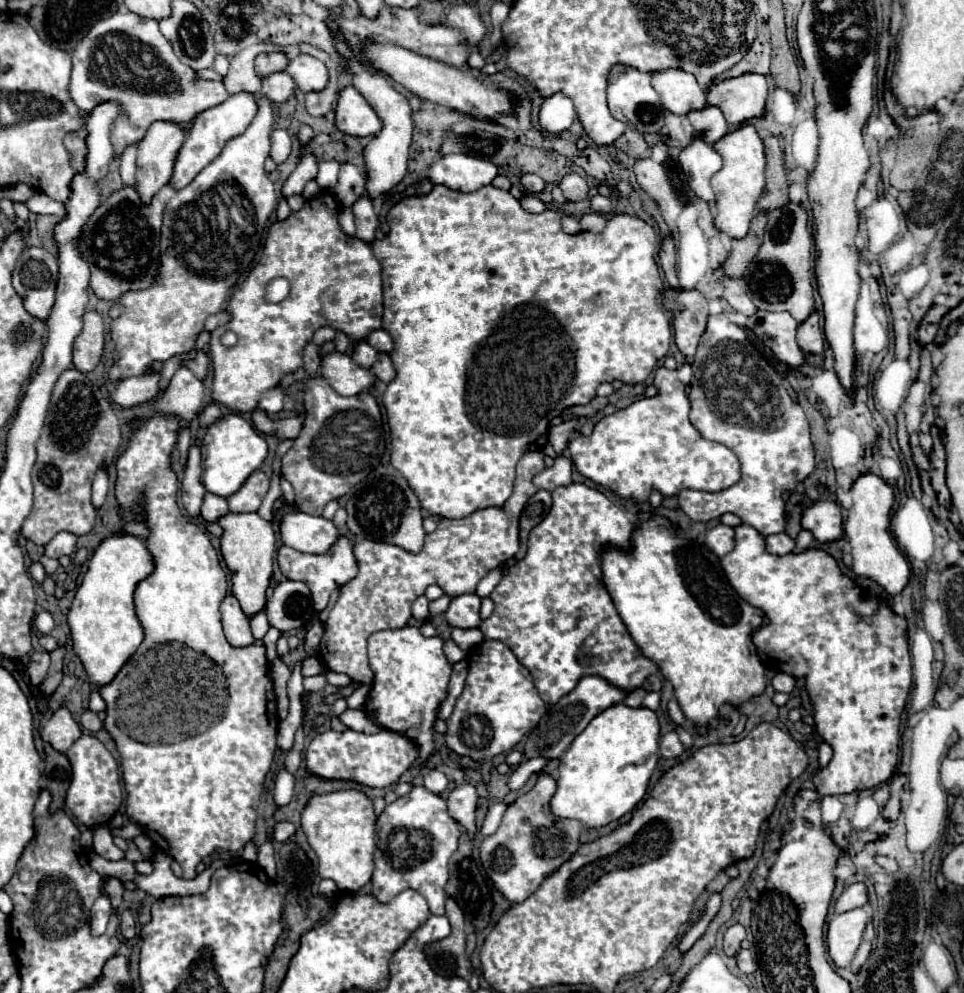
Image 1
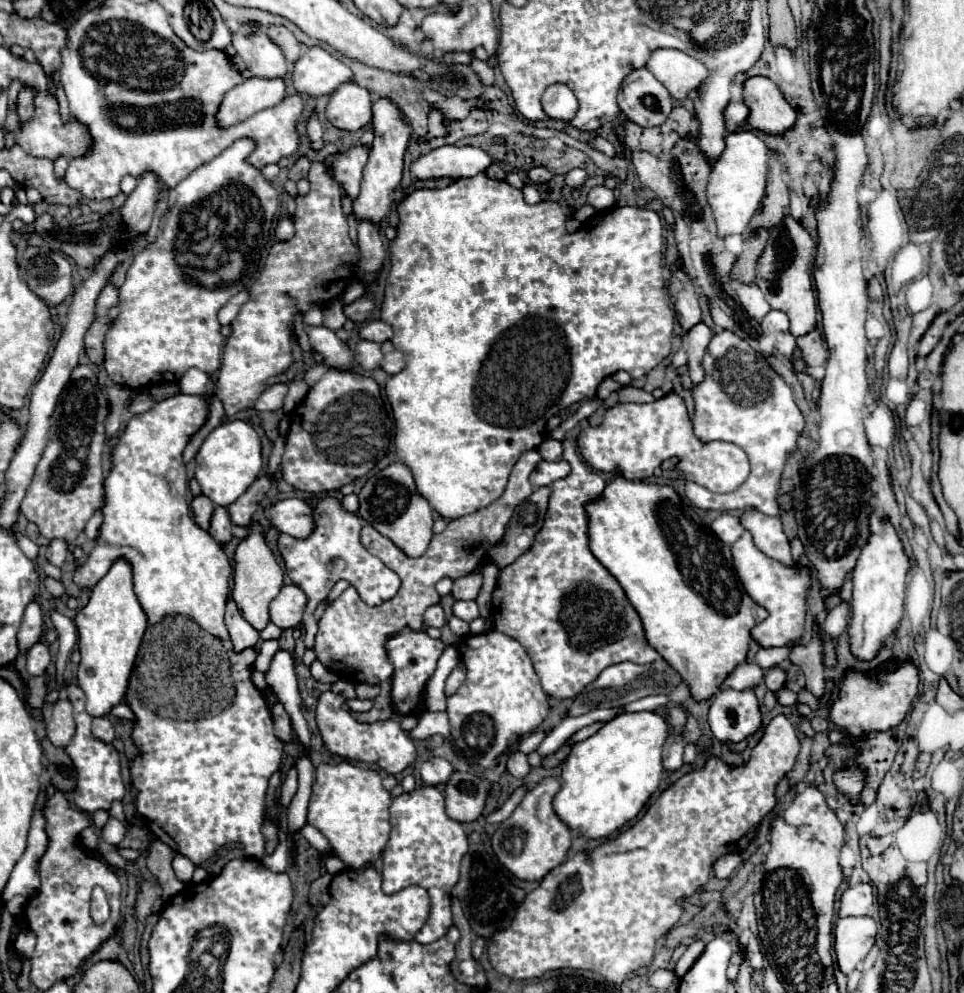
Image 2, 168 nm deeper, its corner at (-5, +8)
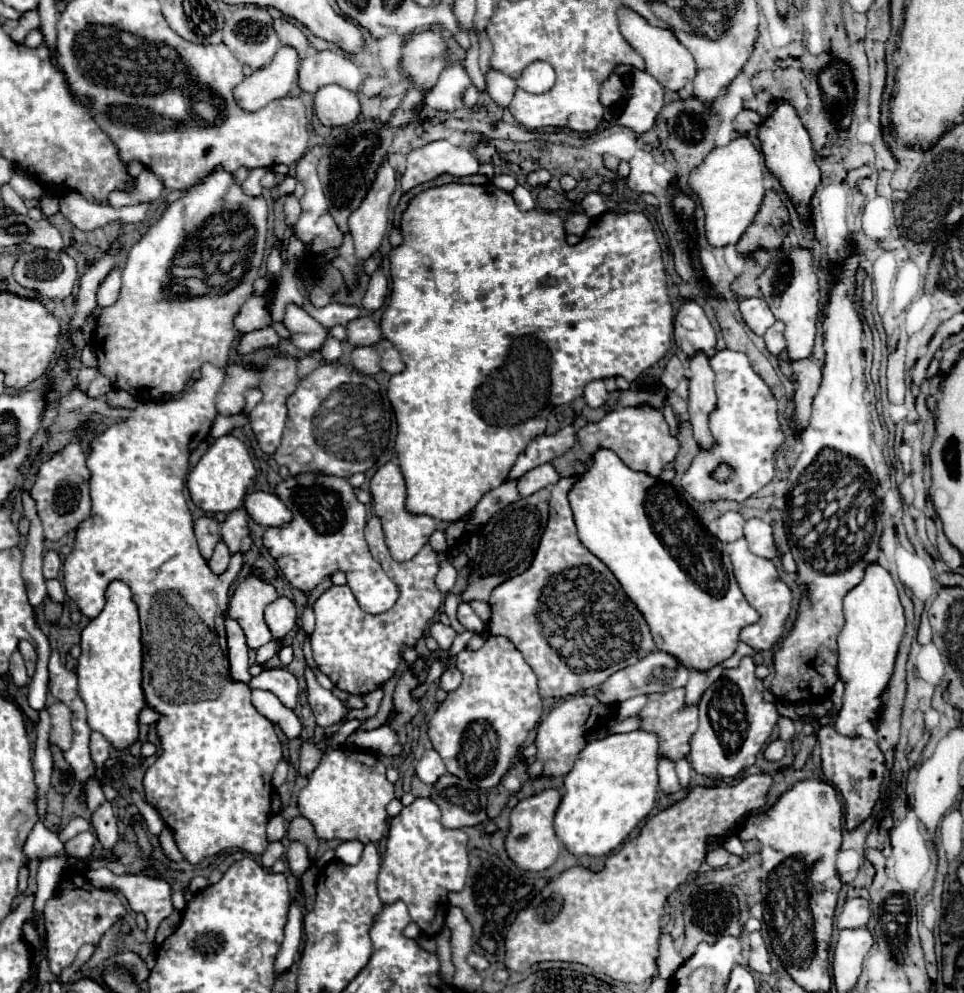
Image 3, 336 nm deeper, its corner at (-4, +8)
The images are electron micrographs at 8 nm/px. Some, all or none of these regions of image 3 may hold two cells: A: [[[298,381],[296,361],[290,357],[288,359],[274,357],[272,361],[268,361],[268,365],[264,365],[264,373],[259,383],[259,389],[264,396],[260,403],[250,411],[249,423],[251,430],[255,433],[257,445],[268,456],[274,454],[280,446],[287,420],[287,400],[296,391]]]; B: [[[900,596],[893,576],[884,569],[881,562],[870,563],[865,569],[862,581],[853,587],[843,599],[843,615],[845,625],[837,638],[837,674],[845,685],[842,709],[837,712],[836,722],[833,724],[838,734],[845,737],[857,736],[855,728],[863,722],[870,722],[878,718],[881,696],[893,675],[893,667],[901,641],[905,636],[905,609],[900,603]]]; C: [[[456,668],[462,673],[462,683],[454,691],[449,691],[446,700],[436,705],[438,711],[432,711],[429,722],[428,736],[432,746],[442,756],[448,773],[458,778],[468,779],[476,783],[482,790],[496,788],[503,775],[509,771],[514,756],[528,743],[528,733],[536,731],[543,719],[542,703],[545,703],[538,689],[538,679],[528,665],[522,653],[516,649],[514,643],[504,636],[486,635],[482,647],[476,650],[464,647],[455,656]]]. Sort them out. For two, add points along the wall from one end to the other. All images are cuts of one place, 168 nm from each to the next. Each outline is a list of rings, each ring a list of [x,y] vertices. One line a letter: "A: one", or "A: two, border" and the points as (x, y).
A: one
B: one
C: one

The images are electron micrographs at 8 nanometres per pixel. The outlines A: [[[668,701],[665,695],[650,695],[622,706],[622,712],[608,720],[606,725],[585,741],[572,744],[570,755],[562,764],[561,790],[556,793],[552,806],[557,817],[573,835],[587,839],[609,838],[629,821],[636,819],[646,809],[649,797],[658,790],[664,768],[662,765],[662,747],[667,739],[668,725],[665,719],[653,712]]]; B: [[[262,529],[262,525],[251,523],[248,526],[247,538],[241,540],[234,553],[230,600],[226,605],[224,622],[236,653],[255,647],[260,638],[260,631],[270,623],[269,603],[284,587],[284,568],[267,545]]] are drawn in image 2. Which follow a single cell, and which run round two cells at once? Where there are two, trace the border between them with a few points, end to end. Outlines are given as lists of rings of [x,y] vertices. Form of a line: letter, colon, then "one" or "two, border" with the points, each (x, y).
A: two, border (622, 712), (641, 710), (650, 710), (652, 712)
B: two, border (230, 600), (235, 604), (240, 614), (259, 632)

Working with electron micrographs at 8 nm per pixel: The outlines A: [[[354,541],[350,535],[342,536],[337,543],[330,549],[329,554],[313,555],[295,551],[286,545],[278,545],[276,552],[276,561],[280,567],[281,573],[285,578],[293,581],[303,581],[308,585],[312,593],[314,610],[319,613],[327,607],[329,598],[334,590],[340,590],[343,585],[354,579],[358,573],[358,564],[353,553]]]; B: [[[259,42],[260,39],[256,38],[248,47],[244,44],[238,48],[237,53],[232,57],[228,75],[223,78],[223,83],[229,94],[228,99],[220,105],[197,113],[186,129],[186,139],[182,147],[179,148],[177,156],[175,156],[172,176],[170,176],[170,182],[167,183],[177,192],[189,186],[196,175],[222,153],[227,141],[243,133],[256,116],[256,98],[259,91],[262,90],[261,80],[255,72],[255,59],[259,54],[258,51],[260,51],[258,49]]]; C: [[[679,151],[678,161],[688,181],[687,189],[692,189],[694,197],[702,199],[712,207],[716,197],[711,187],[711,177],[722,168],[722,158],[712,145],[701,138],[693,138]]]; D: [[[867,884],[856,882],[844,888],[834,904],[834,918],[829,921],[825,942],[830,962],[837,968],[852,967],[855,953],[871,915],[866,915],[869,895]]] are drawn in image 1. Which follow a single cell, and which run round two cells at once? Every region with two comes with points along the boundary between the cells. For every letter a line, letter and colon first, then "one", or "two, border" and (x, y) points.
A: one
B: two, border (229, 95), (237, 92), (250, 92), (256, 96)
C: one
D: two, border (865, 907), (858, 906), (836, 914)

